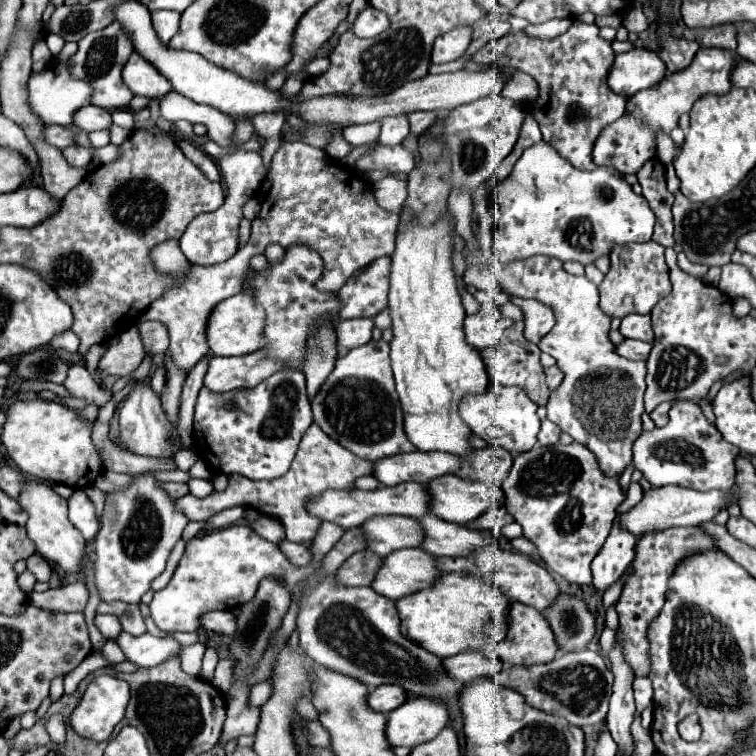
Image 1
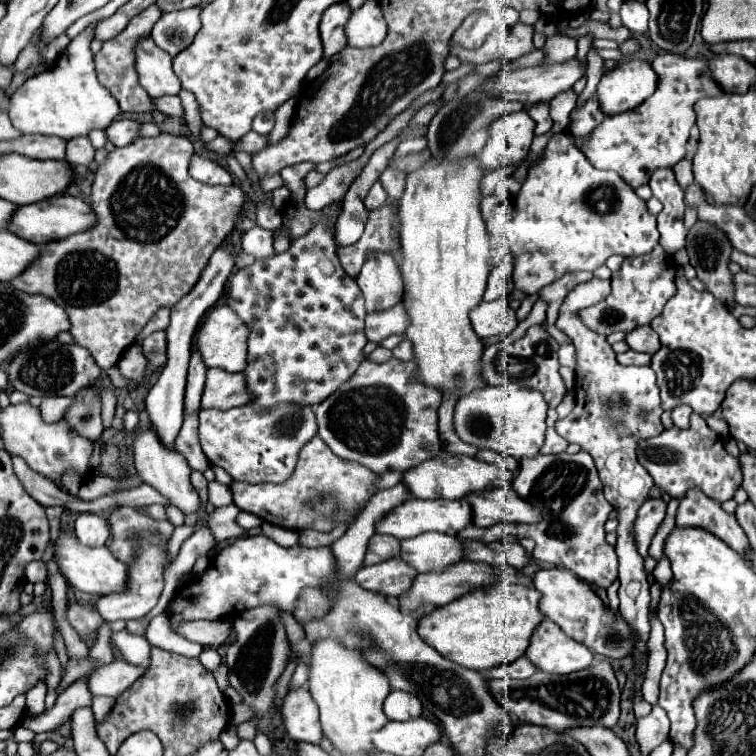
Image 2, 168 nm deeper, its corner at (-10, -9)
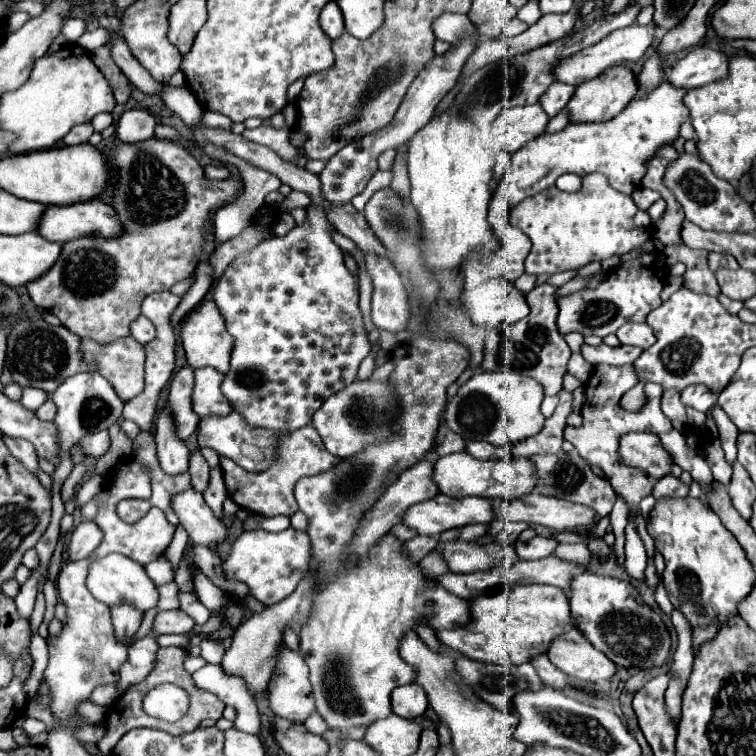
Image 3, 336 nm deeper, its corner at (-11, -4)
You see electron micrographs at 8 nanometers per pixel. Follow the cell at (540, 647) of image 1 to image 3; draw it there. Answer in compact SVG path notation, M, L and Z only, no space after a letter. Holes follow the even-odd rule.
M578 628L556 638L548 650L548 658L562 672L568 672L568 676L582 682L604 682L618 670L612 660L588 644Z

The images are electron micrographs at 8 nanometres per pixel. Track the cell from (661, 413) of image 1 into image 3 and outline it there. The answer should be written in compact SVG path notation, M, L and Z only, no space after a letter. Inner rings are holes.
M694 384L682 390L682 404L684 406L692 406L700 412L708 412L718 400L718 394L708 390L708 386L704 384Z

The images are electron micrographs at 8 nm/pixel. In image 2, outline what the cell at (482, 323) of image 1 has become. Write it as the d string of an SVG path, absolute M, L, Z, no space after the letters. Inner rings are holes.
M501 297L497 301L481 301L473 311L471 311L471 325L475 333L481 339L487 337L507 337L515 325L515 311L509 307L507 299Z

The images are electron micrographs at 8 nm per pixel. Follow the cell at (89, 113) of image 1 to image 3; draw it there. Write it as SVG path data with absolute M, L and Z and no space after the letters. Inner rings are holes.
M134 108L122 114L122 118L118 120L118 128L116 128L116 136L122 142L142 142L154 136L154 128L156 128L156 118L142 108Z

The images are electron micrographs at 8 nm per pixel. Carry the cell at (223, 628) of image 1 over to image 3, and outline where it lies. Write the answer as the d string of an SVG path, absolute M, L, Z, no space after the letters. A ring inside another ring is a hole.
M164 610L164 612L156 614L152 634L154 636L160 636L160 634L186 634L194 628L194 624L196 622L182 610Z

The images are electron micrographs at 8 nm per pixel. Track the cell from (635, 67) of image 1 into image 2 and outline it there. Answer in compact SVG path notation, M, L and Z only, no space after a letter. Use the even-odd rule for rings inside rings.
M623 61L617 69L605 73L599 81L597 95L605 115L617 115L635 105L641 105L651 93L655 93L655 71L649 61Z

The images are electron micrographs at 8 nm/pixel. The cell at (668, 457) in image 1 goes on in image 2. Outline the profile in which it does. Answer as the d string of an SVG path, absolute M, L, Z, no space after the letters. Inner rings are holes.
M697 413L691 415L689 429L665 429L661 435L639 441L639 463L649 471L655 485L673 499L683 499L689 489L703 489L713 501L729 501L741 487L743 473L739 459L725 451L719 435L707 427L705 419Z

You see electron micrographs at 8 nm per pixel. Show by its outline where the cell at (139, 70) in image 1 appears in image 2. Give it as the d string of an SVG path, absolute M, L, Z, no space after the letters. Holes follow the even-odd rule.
M143 39L135 49L137 73L141 87L149 93L151 99L163 95L177 95L181 91L181 81L171 69L173 57L159 49L153 39Z

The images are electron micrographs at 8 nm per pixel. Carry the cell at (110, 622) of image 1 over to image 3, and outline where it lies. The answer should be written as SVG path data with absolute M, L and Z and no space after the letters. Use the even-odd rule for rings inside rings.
M144 636L128 648L128 660L120 668L120 682L118 682L120 692L118 692L118 696L124 694L130 686L142 682L152 672L158 648L160 646L158 646L154 636Z

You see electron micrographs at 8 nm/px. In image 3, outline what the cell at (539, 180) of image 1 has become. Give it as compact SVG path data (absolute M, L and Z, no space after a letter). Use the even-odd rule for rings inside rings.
M602 174L584 176L582 190L568 194L556 186L520 202L510 212L510 222L520 214L520 228L532 242L524 260L528 274L556 274L582 268L592 260L604 260L614 254L626 254L640 248L652 236L652 220L638 210L630 196L610 188Z

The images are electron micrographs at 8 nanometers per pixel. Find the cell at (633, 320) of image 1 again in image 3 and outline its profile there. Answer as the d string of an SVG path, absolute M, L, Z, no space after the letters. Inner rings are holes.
M624 324L624 328L620 328L620 332L616 332L616 336L622 344L638 346L642 350L650 348L656 342L648 324Z

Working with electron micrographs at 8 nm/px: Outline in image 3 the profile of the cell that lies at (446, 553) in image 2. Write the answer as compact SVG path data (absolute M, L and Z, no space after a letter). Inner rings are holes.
M438 542L438 550L448 562L450 572L480 572L500 564L512 566L518 562L514 546L476 544L476 542Z

